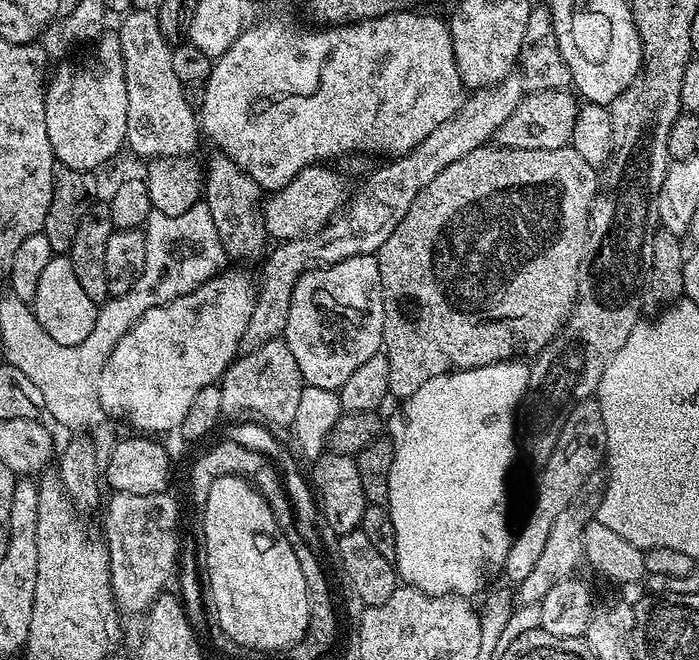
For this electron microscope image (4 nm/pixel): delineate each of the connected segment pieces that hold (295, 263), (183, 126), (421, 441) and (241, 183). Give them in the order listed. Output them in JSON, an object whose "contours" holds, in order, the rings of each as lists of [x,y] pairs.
{"contours":[[[[516,74],[508,75],[494,88],[473,91],[465,99],[458,114],[454,114],[454,118],[446,118],[438,130],[426,134],[426,138],[422,138],[414,150],[410,150],[406,156],[397,156],[384,162],[357,192],[355,189],[347,205],[337,212],[325,228],[309,236],[277,243],[276,249],[273,247],[263,261],[264,281],[259,281],[256,289],[254,314],[250,314],[250,322],[240,339],[241,349],[251,350],[283,337],[290,298],[302,273],[309,272],[311,268],[337,264],[346,258],[373,255],[380,249],[382,242],[394,234],[398,222],[402,222],[406,210],[410,210],[414,198],[418,198],[418,193],[422,191],[422,186],[427,186],[434,174],[446,170],[450,162],[458,162],[458,158],[466,158],[470,150],[485,147],[495,137],[498,126],[502,126],[502,122],[514,114],[525,95],[524,81]]],[[[141,8],[129,11],[118,27],[121,40],[122,62],[125,63],[127,89],[126,144],[132,147],[136,156],[145,156],[151,162],[168,156],[184,156],[196,148],[196,132],[198,136],[198,116],[186,102],[184,84],[178,82],[174,75],[174,66],[170,63],[173,45],[162,34],[160,18],[156,12],[147,12]]],[[[506,360],[498,364],[487,364],[481,368],[467,368],[465,372],[453,372],[447,376],[430,378],[426,386],[414,390],[407,400],[399,405],[400,409],[387,421],[386,432],[394,446],[394,466],[390,466],[390,494],[387,509],[394,522],[396,535],[396,558],[394,567],[399,579],[405,585],[422,590],[431,596],[462,596],[472,598],[475,592],[483,593],[488,583],[503,573],[506,554],[510,554],[510,546],[514,535],[508,529],[508,471],[512,468],[512,459],[518,456],[518,420],[517,415],[522,401],[528,391],[529,365],[516,360]]],[[[216,154],[209,162],[208,176],[206,172],[202,180],[202,202],[210,210],[210,218],[214,218],[218,238],[222,238],[224,255],[229,261],[252,260],[265,255],[270,235],[261,208],[262,190],[229,156]]]]}

